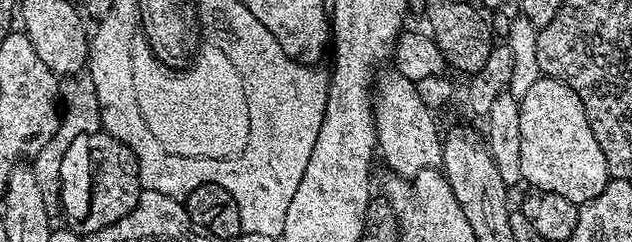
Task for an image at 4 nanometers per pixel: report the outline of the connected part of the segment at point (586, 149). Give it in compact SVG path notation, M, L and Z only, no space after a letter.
M540 76L529 91L519 98L521 111L521 175L532 190L541 193L562 195L574 205L584 206L588 201L597 199L601 191L605 191L609 180L605 155L601 147L597 147L597 139L593 139L593 127L589 127L589 119L585 115L585 107L578 95L565 83L555 81L551 77Z

